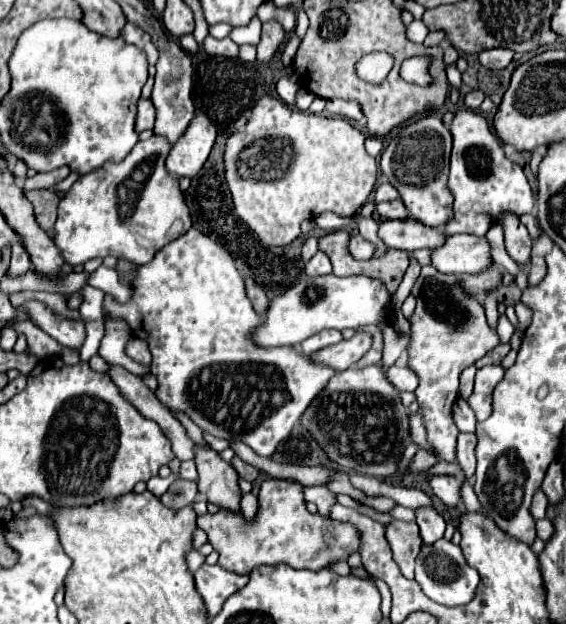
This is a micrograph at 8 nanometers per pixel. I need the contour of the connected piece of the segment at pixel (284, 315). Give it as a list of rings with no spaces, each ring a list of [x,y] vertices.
[[[323,275],[323,277],[303,277],[297,285],[289,287],[283,295],[269,301],[265,319],[259,327],[251,331],[251,341],[259,347],[297,347],[307,337],[323,331],[323,329],[357,329],[361,325],[381,325],[385,347],[381,367],[391,367],[403,351],[407,351],[409,337],[399,335],[387,321],[389,315],[389,293],[379,279],[371,279],[365,275]]]

